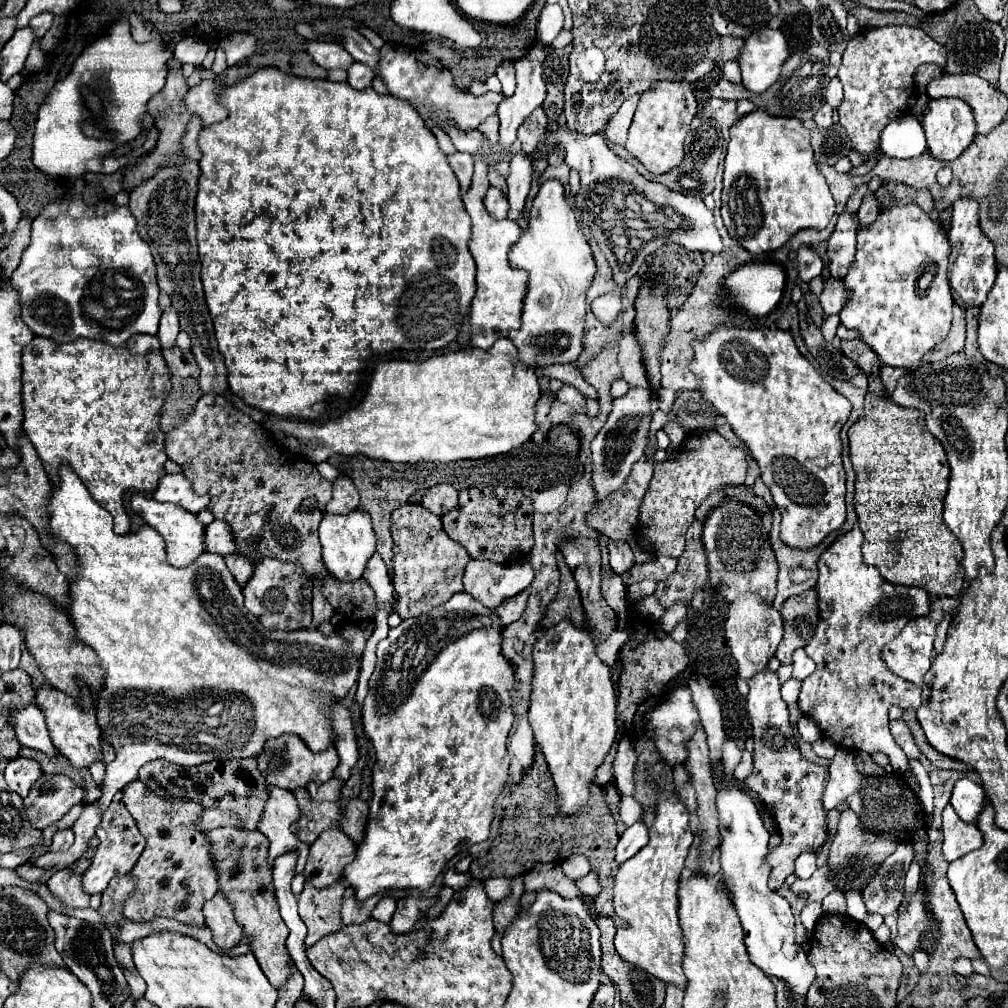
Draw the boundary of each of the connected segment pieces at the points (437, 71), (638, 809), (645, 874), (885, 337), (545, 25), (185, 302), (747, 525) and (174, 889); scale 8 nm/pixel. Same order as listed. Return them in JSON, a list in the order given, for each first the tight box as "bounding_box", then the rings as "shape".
[{"bounding_box":[379,44,505,130],"shape":[[[385,44],[381,48],[381,60],[379,60],[379,76],[385,80],[389,92],[397,98],[403,98],[407,102],[411,102],[417,112],[421,114],[421,118],[431,120],[431,122],[445,122],[445,120],[453,120],[457,124],[459,130],[473,130],[477,128],[487,116],[497,112],[499,102],[505,98],[503,92],[489,92],[485,96],[471,96],[469,92],[461,92],[449,70],[445,68],[437,68],[437,66],[427,66],[425,72],[419,72],[417,66],[417,58],[409,52],[403,50],[399,46],[389,46]]]},{"bounding_box":[619,796,643,826],"shape":[[[621,796],[621,800],[619,800],[619,818],[627,826],[641,820],[641,814],[643,814],[643,806],[637,800],[633,800],[631,796]]]},{"bounding_box":[615,794,693,988],"shape":[[[659,794],[655,824],[649,828],[649,844],[637,852],[633,858],[619,866],[615,876],[615,950],[617,954],[653,974],[665,984],[675,984],[679,988],[687,986],[683,974],[683,934],[677,918],[677,888],[687,858],[687,850],[693,842],[693,832],[689,828],[689,812],[679,796],[667,798]]]},{"bounding_box":[839,204,953,368],"shape":[[[917,204],[881,212],[869,228],[857,232],[857,256],[849,274],[843,278],[851,298],[839,312],[841,324],[861,332],[863,340],[877,352],[883,364],[901,368],[919,364],[923,354],[935,348],[951,328],[953,296],[947,280],[947,262],[949,240],[945,230],[933,222]]]},{"bounding_box":[537,4,563,44],"shape":[[[545,4],[543,12],[537,20],[537,36],[543,44],[551,44],[551,40],[561,32],[563,28],[563,12],[559,4]]]},{"bounding_box":[129,160,227,396],"shape":[[[185,160],[181,168],[165,166],[151,180],[145,180],[141,186],[129,194],[129,210],[137,218],[137,230],[143,240],[149,244],[155,264],[157,264],[157,282],[159,288],[171,296],[173,306],[179,310],[181,328],[191,338],[191,350],[201,368],[199,384],[203,394],[227,396],[227,370],[221,352],[217,350],[217,338],[213,332],[213,322],[205,304],[203,284],[201,284],[201,262],[197,256],[197,238],[195,238],[195,196],[199,180],[199,164],[195,160]]]},{"bounding_box":[703,500,777,604],"shape":[[[727,500],[705,520],[703,544],[709,562],[709,582],[725,596],[727,602],[733,602],[745,592],[753,592],[759,594],[767,604],[773,604],[777,592],[777,560],[759,514],[741,502]]]},{"bounding_box":[123,780,219,926],"shape":[[[133,780],[131,784],[127,784],[127,788],[123,788],[123,804],[127,806],[127,810],[135,818],[141,834],[147,840],[147,846],[145,846],[141,858],[137,860],[135,868],[129,872],[129,876],[135,882],[135,890],[123,904],[123,916],[127,916],[133,922],[151,922],[157,916],[169,916],[183,924],[205,926],[203,904],[219,892],[219,874],[215,868],[211,844],[209,844],[205,832],[201,832],[197,828],[197,822],[203,814],[201,804],[195,804],[193,800],[187,800],[187,798],[159,796],[159,794],[147,790],[147,786],[141,780]]]}]

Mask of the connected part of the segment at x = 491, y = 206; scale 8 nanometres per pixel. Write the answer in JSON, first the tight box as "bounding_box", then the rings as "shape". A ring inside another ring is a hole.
{"bounding_box":[485,188,509,218],"shape":[[[489,188],[487,194],[485,194],[485,208],[489,210],[489,214],[493,214],[495,218],[507,218],[507,210],[509,210],[509,204],[507,204],[507,196],[499,190],[499,188]]]}

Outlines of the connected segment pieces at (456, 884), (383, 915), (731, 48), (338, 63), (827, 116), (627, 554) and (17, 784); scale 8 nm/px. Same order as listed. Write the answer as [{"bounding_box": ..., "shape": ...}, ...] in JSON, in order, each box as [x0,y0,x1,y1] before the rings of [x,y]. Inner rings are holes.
[{"bounding_box":[443,870,471,890],"shape":[[[455,870],[443,872],[443,884],[445,884],[445,886],[451,886],[453,890],[461,890],[461,886],[467,886],[467,880],[469,880],[469,878],[471,878],[469,874],[459,874],[459,872],[455,872]]]},{"bounding_box":[371,896,395,922],"shape":[[[383,896],[379,900],[379,904],[375,906],[375,910],[371,912],[371,916],[381,920],[381,922],[391,922],[393,912],[395,912],[395,898],[393,896]]]},{"bounding_box":[721,36,743,60],"shape":[[[723,36],[721,38],[721,60],[735,60],[741,46],[743,46],[743,38]]]},{"bounding_box":[307,42,355,70],"shape":[[[307,42],[307,52],[325,70],[331,70],[331,68],[347,70],[355,62],[353,56],[335,42]]]},{"bounding_box":[813,104,833,128],"shape":[[[823,104],[819,110],[817,110],[817,114],[813,116],[813,120],[815,120],[815,124],[819,126],[819,128],[829,128],[833,122],[831,122],[831,112],[833,112],[833,108],[829,106],[829,104]]]},{"bounding_box":[609,540,633,574],"shape":[[[609,540],[609,556],[611,556],[611,568],[617,574],[627,572],[633,566],[633,550],[627,542],[613,542]]]},{"bounding_box":[5,758,41,798],"shape":[[[15,758],[5,768],[5,780],[13,792],[17,792],[21,798],[25,798],[31,790],[31,786],[41,776],[41,768],[35,760],[27,758]]]}]

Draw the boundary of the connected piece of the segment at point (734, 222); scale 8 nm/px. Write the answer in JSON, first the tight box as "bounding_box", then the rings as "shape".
{"bounding_box":[721,110,835,254],"shape":[[[755,110],[731,126],[721,216],[733,240],[751,254],[773,252],[803,228],[823,230],[833,214],[835,200],[813,160],[809,132],[797,118],[775,118]]]}

